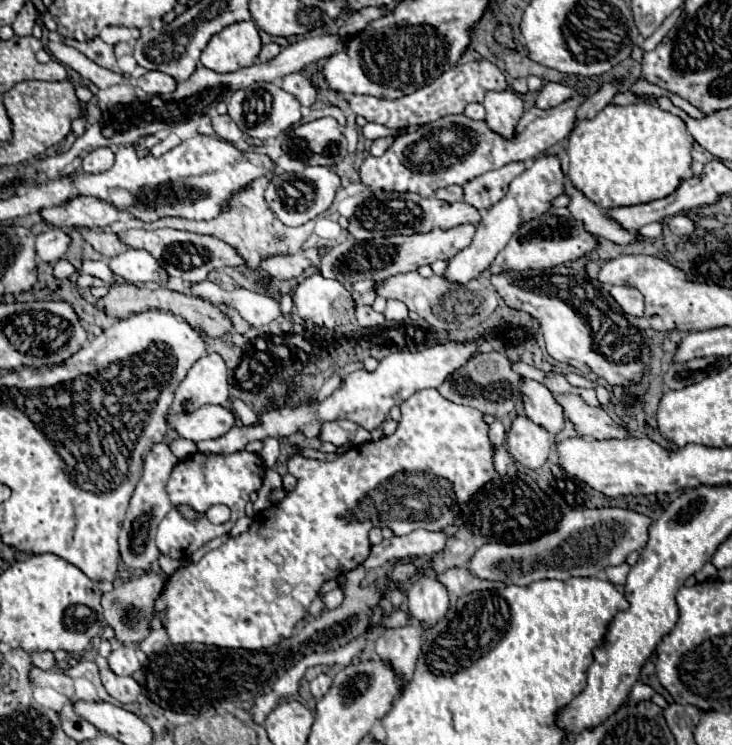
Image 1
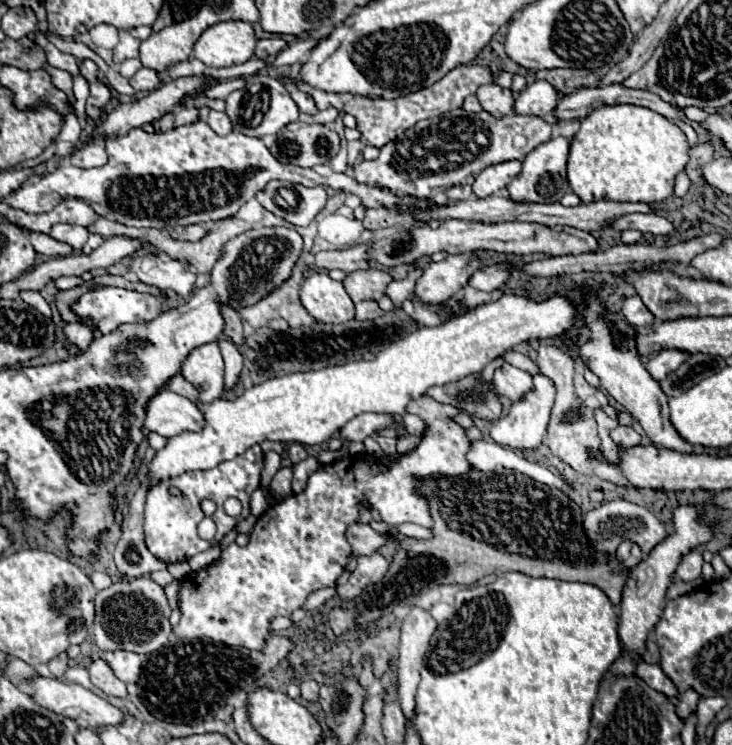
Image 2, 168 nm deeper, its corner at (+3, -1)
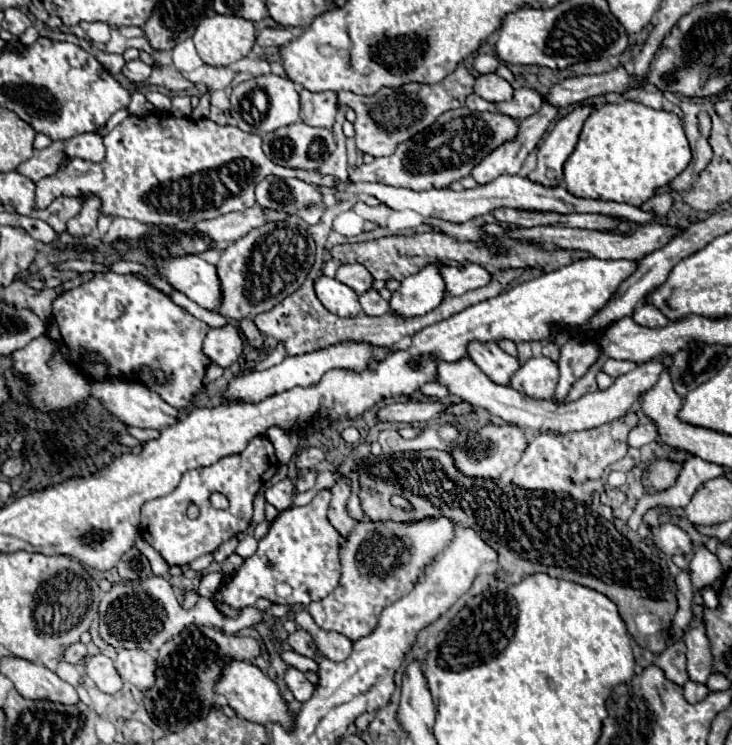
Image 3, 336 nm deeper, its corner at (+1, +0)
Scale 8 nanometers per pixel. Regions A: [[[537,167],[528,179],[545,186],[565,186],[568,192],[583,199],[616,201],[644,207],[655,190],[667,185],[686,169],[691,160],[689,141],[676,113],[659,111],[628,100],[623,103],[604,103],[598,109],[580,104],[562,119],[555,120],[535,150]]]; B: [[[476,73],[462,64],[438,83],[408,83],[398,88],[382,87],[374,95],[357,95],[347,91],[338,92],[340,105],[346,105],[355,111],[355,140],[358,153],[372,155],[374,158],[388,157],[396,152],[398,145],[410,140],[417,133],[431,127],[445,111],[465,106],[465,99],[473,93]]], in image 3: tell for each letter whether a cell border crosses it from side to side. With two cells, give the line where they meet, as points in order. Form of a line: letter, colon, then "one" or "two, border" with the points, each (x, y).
A: two, border (593, 108), (585, 118), (575, 145), (562, 165), (562, 184)
B: one

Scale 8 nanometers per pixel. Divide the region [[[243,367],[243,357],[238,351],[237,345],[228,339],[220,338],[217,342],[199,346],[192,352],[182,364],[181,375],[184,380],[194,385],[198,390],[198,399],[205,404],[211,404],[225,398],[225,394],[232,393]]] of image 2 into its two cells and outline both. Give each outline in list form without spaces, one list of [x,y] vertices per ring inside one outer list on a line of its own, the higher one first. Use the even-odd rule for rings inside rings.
[[[220,338],[218,341],[220,351],[225,363],[224,386],[225,394],[232,393],[243,367],[243,357],[237,345],[228,339]]]
[[[215,341],[192,350],[182,364],[181,375],[198,390],[200,402],[211,404],[225,398],[224,370],[224,359]]]

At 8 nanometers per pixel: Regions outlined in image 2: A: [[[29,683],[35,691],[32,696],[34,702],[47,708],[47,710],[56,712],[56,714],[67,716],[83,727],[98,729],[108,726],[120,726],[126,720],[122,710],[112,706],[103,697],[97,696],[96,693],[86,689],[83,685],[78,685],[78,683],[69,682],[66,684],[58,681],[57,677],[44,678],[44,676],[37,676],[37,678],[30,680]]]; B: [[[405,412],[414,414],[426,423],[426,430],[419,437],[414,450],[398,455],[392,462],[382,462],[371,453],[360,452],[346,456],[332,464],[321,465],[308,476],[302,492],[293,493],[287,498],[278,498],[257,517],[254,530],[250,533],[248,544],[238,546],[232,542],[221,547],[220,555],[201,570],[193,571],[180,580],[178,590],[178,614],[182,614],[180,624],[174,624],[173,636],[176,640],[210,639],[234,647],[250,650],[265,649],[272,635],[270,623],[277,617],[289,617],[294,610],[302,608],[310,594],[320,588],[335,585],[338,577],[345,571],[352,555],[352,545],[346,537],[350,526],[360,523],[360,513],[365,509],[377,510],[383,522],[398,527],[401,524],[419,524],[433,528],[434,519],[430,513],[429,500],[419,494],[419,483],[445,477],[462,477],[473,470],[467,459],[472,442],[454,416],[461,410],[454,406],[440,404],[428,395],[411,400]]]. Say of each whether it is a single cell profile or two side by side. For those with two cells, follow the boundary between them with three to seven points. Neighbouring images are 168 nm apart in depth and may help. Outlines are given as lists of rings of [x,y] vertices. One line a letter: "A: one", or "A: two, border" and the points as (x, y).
A: one
B: one

